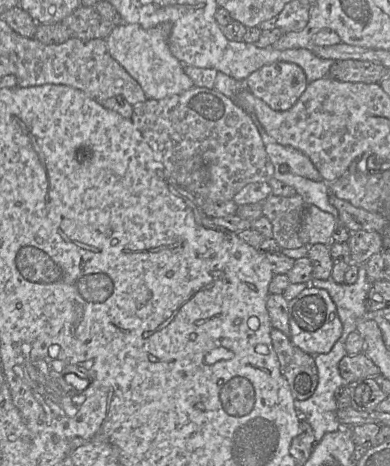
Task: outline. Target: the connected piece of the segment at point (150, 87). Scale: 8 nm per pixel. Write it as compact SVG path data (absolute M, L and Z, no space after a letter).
M162 23L149 29L144 29L138 24L121 24L105 39L112 58L138 82L150 100L180 95L194 87L184 71L184 65L170 52L168 37L171 29L170 23Z

